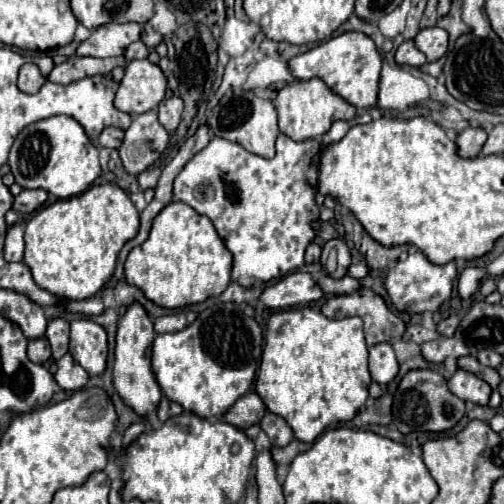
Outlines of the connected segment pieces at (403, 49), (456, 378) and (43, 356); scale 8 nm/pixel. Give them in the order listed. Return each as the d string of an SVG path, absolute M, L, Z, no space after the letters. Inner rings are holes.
M405 41L403 45L399 45L397 53L395 53L395 61L399 65L413 65L413 67L421 67L427 59L423 57L423 53L419 49L415 49L413 41Z
M465 369L455 371L455 375L449 379L449 389L459 399L471 401L471 403L477 403L477 405L487 405L489 395L491 395L491 387L483 379L479 379L477 375L473 375Z
M35 339L35 341L29 341L29 359L33 363L47 363L51 359L51 347L47 345L47 339Z

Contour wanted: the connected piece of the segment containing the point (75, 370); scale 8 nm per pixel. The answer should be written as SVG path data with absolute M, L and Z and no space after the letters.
M65 353L59 361L57 361L57 373L55 373L55 381L61 389L65 391L79 391L85 387L89 375L87 371L75 363L75 359L71 357L71 353Z

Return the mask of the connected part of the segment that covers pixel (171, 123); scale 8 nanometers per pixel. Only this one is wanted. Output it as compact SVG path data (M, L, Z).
M171 97L171 99L165 99L157 113L159 113L159 123L167 129L167 131L175 131L177 125L179 125L179 119L181 119L181 111L183 111L183 101L179 97Z

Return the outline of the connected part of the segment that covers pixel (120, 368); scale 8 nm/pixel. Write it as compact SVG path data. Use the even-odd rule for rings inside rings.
M131 303L127 307L127 311L119 317L119 323L117 323L117 343L115 343L115 365L113 365L113 385L119 393L119 397L125 401L125 405L133 407L135 413L139 415L145 415L147 411L155 411L157 409L157 403L161 399L161 387L159 383L155 381L153 377L153 371L151 371L151 343L155 339L155 331L153 331L153 323L151 323L151 317L147 315L147 311L143 309L141 303Z

